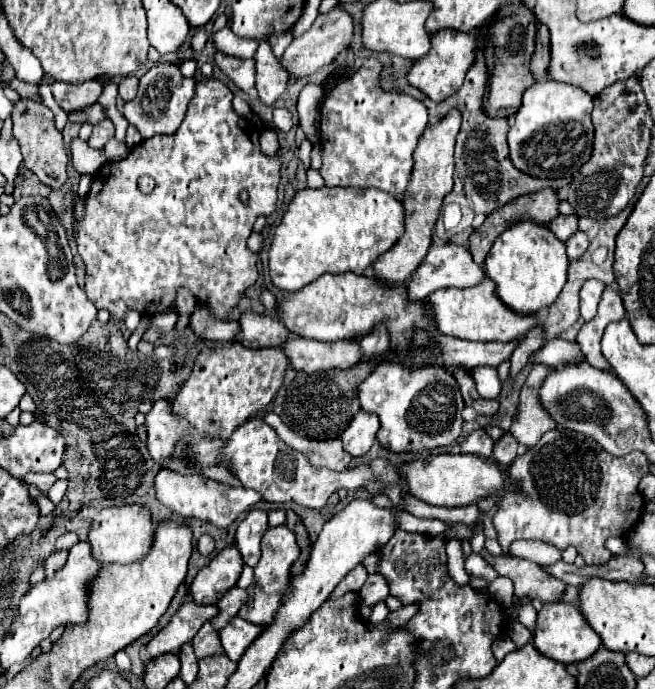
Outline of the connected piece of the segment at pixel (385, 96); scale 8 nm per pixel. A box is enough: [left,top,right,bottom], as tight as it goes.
[320,58,428,200]

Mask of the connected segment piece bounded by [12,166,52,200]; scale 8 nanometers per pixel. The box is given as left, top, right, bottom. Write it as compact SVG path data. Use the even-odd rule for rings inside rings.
M20 166L20 174L18 174L18 182L14 186L14 200L20 200L24 196L32 196L32 194L40 194L40 196L48 196L52 192L50 186L42 184L38 180L38 176L30 170L26 170L24 166Z

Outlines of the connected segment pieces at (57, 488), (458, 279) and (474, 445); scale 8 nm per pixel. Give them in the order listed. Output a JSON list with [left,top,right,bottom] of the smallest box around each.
[[48,480,68,504],[408,244,486,300],[460,430,494,458]]

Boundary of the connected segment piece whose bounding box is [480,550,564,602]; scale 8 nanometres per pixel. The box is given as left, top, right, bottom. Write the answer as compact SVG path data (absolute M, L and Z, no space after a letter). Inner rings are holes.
M486 550L480 556L498 572L498 576L508 576L514 582L514 594L538 598L540 602L556 602L564 592L564 582L550 576L544 568L534 562L526 562L520 558L490 556Z

